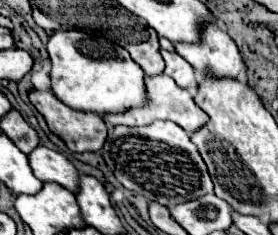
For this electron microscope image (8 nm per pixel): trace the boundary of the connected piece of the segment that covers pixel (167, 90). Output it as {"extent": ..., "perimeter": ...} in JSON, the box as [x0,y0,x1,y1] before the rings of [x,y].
{"extent":[104,74,208,134],"perimeter":[[[160,74],[160,76],[146,76],[146,90],[148,90],[148,104],[146,106],[140,106],[140,108],[130,108],[126,110],[124,114],[106,114],[104,118],[118,126],[118,124],[124,124],[124,126],[146,126],[146,124],[152,124],[156,120],[172,120],[176,122],[178,126],[184,126],[186,132],[194,134],[196,130],[200,130],[200,126],[204,126],[208,122],[208,114],[196,106],[192,94],[180,86],[176,86],[174,78],[168,78],[166,74]]]}

